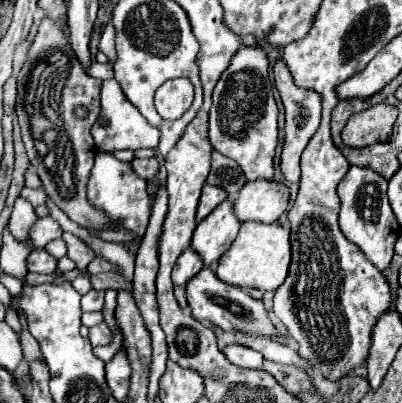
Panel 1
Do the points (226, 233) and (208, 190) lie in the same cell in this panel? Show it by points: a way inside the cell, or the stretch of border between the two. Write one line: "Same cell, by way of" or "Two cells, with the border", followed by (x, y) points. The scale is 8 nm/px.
Two cells, with the border (198, 223), (202, 222), (211, 212), (214, 212), (215, 208), (218, 208), (219, 204), (228, 197)

